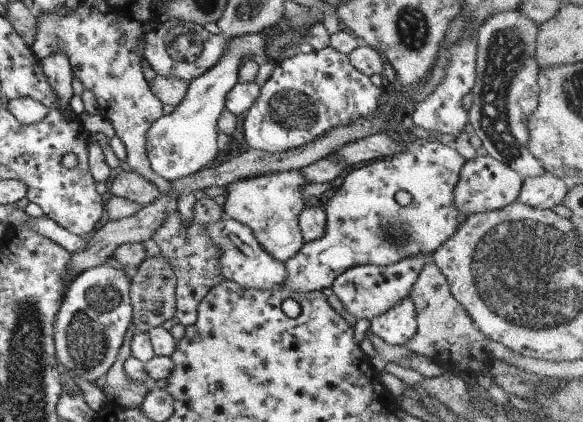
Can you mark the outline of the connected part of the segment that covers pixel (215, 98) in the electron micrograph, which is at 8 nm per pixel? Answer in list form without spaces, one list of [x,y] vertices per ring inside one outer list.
[[[263,30],[227,38],[217,63],[188,83],[184,98],[172,113],[151,123],[146,131],[145,151],[149,167],[159,177],[170,182],[185,178],[215,159],[217,151],[221,150],[221,137],[215,124],[224,109],[227,92],[237,82],[240,63],[243,60],[263,61],[269,41],[270,37]]]

